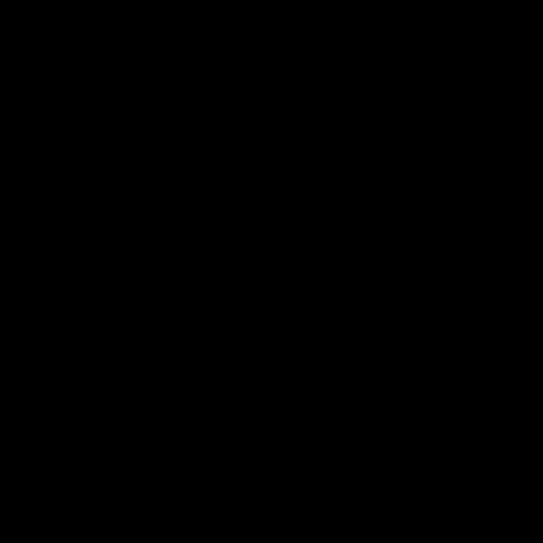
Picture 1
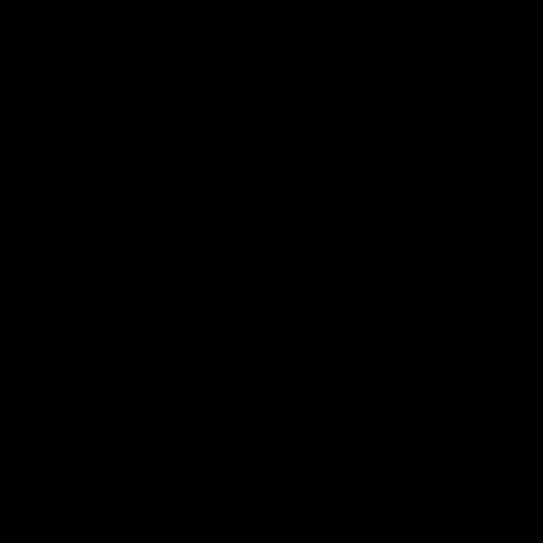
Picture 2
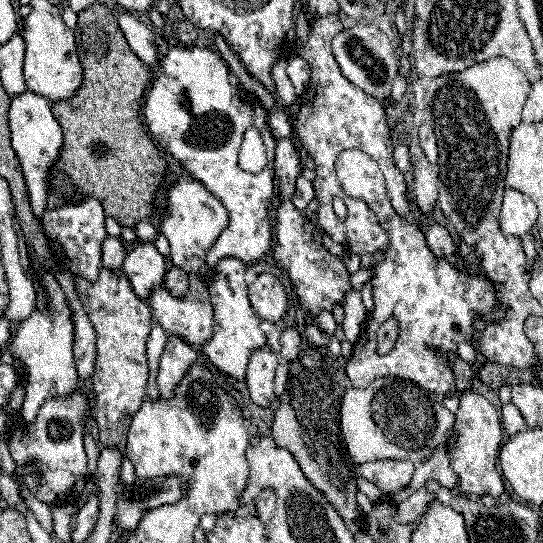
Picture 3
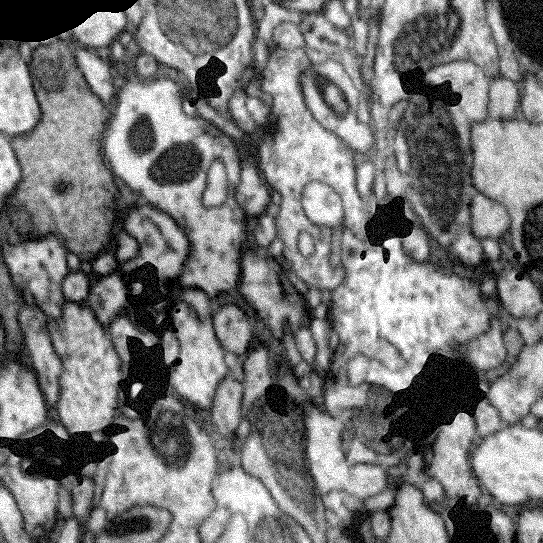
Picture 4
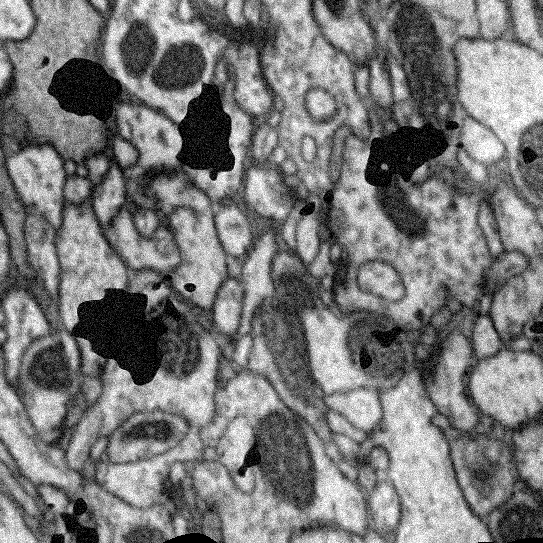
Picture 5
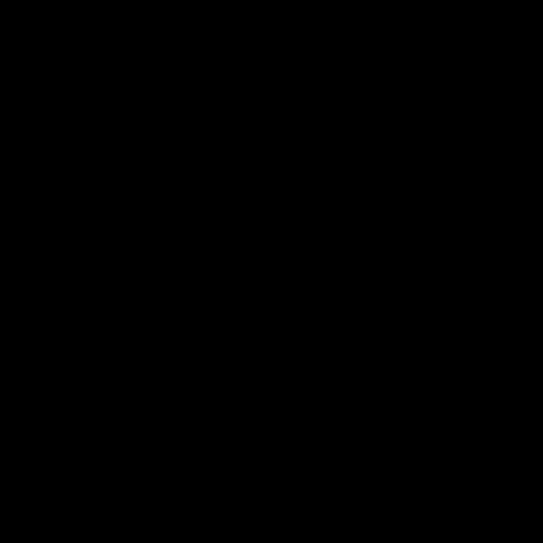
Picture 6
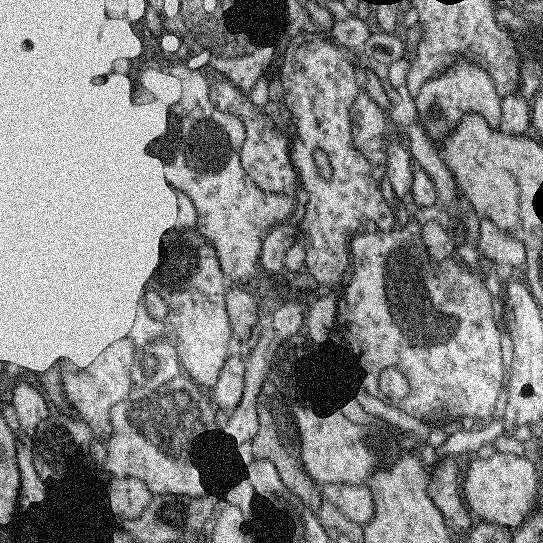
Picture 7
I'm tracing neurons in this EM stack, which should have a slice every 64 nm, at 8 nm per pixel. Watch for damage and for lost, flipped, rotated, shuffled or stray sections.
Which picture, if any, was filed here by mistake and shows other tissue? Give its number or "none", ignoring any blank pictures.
none

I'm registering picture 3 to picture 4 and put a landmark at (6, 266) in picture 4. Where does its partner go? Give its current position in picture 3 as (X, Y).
(41, 225)

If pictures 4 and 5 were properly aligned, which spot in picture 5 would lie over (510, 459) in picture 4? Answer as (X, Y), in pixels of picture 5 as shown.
(510, 384)

